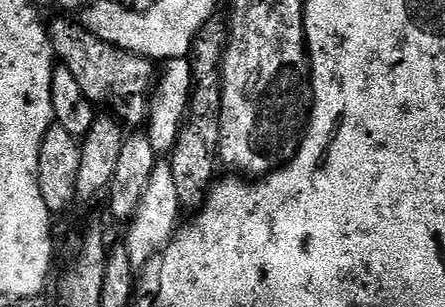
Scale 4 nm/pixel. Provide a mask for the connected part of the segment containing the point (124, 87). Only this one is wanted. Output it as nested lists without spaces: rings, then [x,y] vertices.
[[[55,19],[49,23],[49,34],[56,60],[73,73],[90,103],[119,103],[127,99],[127,103],[119,103],[113,108],[114,114],[127,125],[148,122],[149,96],[157,79],[157,67],[152,60],[109,45],[101,41],[101,37],[93,37],[93,33],[86,31],[78,22],[70,23],[67,19]]]

